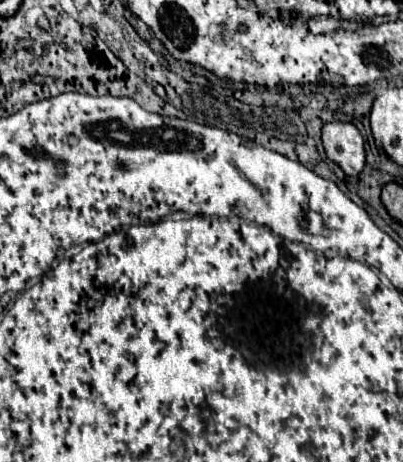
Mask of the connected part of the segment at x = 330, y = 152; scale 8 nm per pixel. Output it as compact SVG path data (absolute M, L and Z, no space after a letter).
M325 123L321 131L321 141L327 157L337 163L347 175L361 173L365 165L363 137L353 123Z

